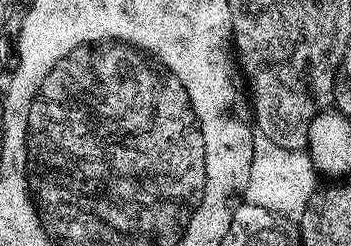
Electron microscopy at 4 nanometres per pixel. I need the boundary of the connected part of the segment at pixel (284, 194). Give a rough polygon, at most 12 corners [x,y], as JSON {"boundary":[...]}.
{"boundary":[[252,138],[243,199],[299,218],[318,187],[307,151]]}

